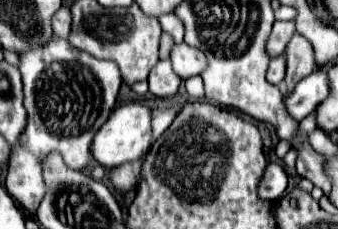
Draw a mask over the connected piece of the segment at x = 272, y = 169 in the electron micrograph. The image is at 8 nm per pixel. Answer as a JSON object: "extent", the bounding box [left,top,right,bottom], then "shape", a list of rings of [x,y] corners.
{"extent":[259,163,287,201],"shape":[[[271,163],[267,165],[265,169],[265,175],[261,179],[261,185],[259,185],[259,195],[263,199],[269,199],[269,201],[275,201],[279,199],[285,189],[287,189],[287,173],[285,169],[279,165],[279,163]]]}

